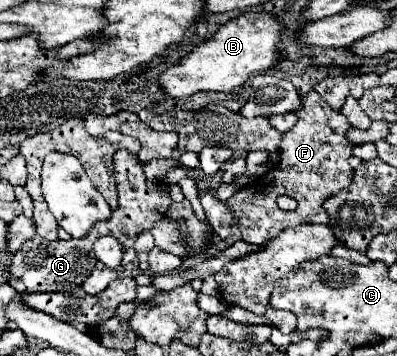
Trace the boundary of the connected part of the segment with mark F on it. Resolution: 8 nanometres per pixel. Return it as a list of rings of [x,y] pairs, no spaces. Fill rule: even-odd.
[[[315,90],[303,96],[303,108],[297,112],[297,124],[281,136],[281,160],[277,168],[265,172],[259,176],[259,180],[251,182],[245,190],[227,200],[227,206],[239,218],[239,230],[245,242],[265,244],[281,230],[299,224],[329,224],[329,216],[323,210],[325,198],[347,188],[353,180],[353,168],[347,162],[353,146],[345,138],[349,128],[351,126],[347,118],[341,112],[329,108]],[[281,194],[297,200],[295,212],[285,212],[277,206],[277,196]]]

